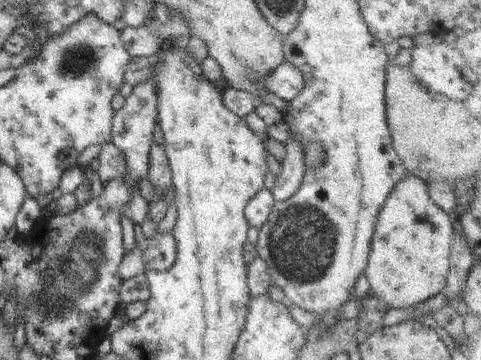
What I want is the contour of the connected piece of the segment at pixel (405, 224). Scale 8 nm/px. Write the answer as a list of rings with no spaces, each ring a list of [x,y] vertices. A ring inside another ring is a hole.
[[[408,175],[398,182],[380,210],[371,238],[371,252],[364,272],[370,284],[370,293],[390,308],[407,308],[437,297],[446,290],[446,280],[452,254],[452,236],[456,217],[443,212],[432,200],[425,182]]]

